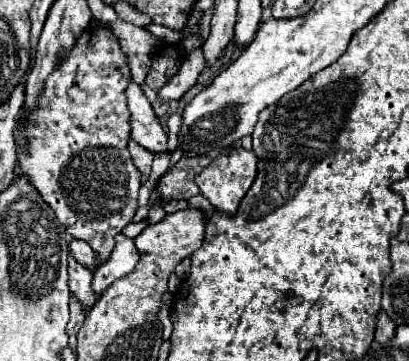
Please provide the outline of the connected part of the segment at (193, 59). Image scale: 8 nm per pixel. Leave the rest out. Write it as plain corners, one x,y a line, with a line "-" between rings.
195,47
193,51
187,53
187,59
185,59
183,67
179,69
179,73
163,89
159,89
159,99
179,101
197,83
197,79
201,75
201,65
205,65
203,49

